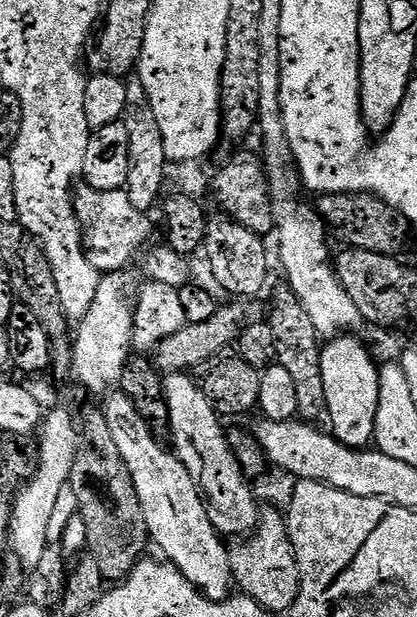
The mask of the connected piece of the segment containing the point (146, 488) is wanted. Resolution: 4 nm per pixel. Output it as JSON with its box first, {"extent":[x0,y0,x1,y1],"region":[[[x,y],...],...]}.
{"extent":[103,392,234,599],"region":[[[110,392],[103,404],[107,427],[111,427],[111,439],[115,439],[119,455],[123,455],[127,471],[131,471],[135,495],[139,495],[139,507],[143,507],[143,519],[147,523],[150,542],[154,546],[157,544],[161,548],[160,556],[168,564],[176,566],[206,597],[224,599],[230,596],[234,579],[229,550],[222,534],[211,523],[209,506],[205,504],[191,471],[187,471],[176,452],[168,448],[165,450],[157,442],[158,434],[143,419],[143,415],[139,415],[135,403],[131,403],[125,393]]]}

